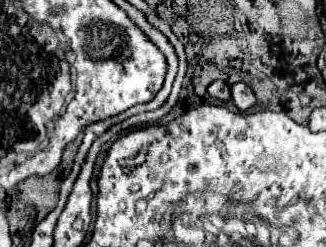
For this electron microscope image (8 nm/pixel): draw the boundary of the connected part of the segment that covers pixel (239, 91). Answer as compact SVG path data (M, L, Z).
M238 82L238 84L232 86L232 102L234 102L234 106L238 110L246 112L256 104L256 96L254 96L254 92L252 92L252 88L248 84Z

